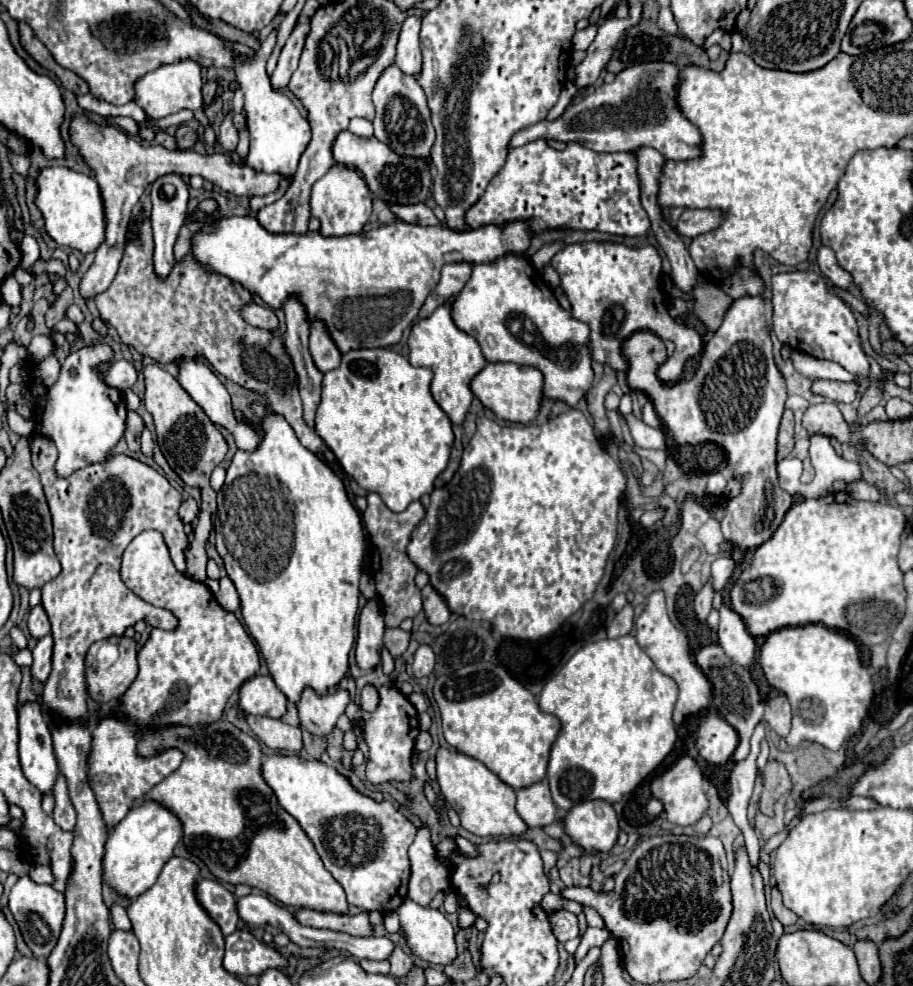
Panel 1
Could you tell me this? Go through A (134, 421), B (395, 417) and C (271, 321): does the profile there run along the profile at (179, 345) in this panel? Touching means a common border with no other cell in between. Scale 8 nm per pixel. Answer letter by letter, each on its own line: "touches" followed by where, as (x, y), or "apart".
A: apart
B: touches (324, 444)
C: touches (249, 323)

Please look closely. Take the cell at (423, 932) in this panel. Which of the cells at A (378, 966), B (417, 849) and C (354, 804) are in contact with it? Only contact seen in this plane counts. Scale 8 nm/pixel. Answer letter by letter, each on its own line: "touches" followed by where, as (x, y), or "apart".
A: apart
B: touches (416, 902)
C: touches (400, 904)

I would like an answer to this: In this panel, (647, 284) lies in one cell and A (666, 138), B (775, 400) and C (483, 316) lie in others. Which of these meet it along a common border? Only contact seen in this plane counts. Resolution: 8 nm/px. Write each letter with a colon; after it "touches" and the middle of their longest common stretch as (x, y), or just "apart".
A: apart
B: touches (631, 335)
C: touches (589, 332)

